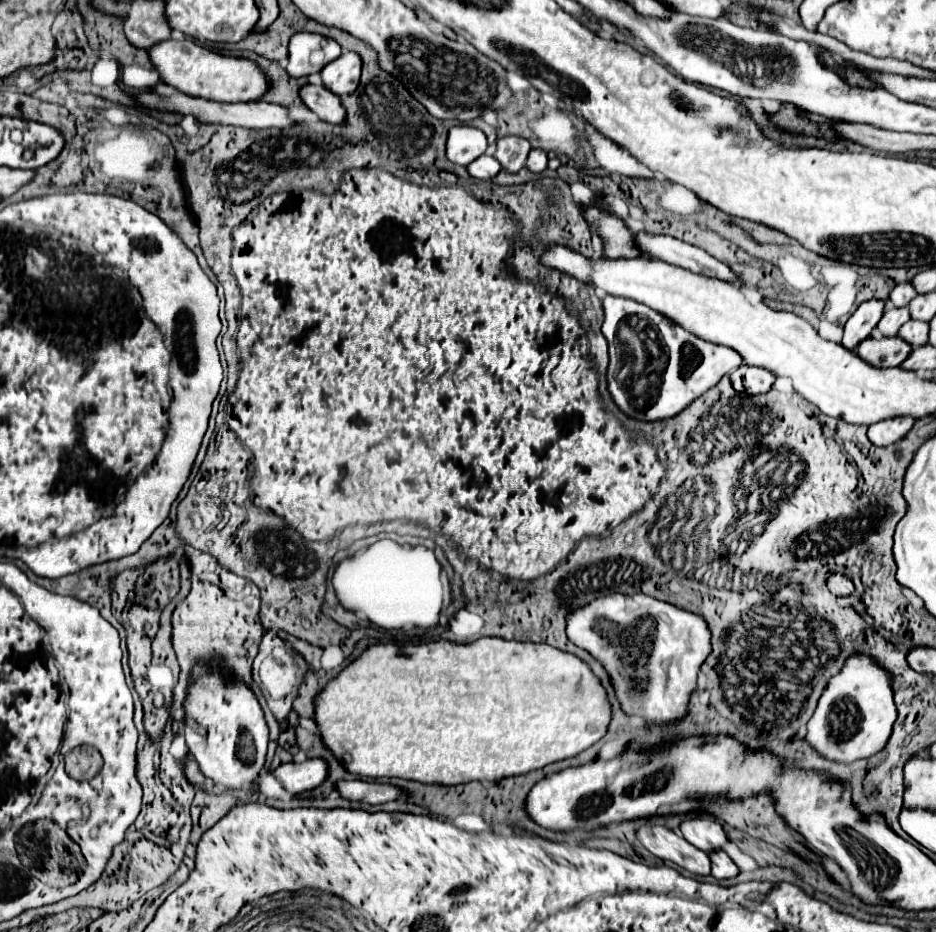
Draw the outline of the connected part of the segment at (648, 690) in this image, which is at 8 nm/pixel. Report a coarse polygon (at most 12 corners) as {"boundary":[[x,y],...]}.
{"boundary":[[608,593],[566,617],[622,709],[682,719],[712,651],[702,615]]}

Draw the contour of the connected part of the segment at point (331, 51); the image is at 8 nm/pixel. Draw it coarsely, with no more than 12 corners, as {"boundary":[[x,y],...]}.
{"boundary":[[320,33],[290,39],[286,71],[292,77],[318,73],[342,47]]}

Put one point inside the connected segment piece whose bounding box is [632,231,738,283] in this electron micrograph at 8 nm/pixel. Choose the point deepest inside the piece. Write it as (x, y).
(669, 249)

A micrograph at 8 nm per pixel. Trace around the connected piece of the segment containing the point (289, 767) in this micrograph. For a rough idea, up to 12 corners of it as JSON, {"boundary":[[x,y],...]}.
{"boundary":[[328,761],[286,763],[274,777],[294,795],[328,779]]}

